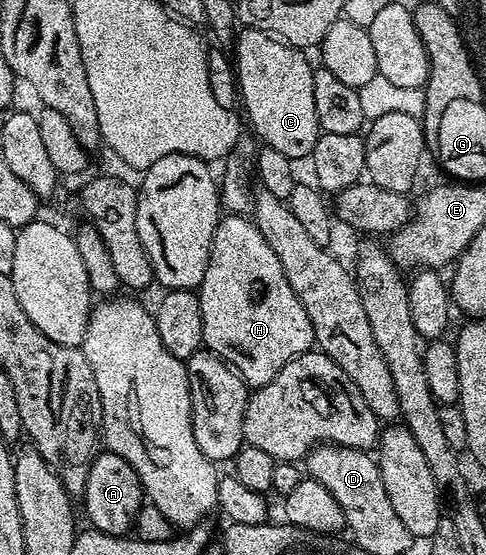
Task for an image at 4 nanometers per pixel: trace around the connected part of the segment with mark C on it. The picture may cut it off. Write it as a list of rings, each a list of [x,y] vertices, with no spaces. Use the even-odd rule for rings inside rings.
[[[256,27],[238,32],[233,62],[241,96],[251,127],[268,147],[278,149],[293,161],[306,160],[321,134],[313,105],[313,63],[298,47]],[[239,39],[239,40],[238,40]]]

